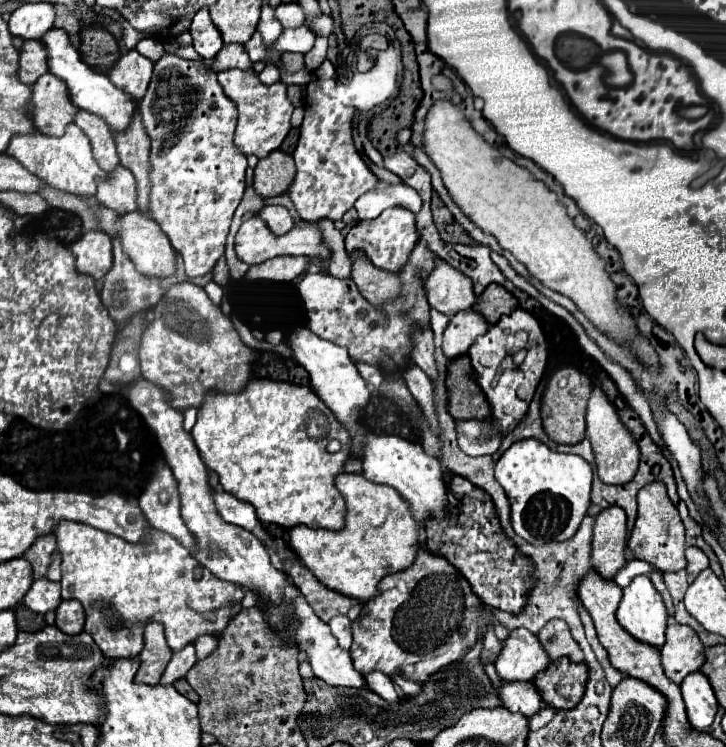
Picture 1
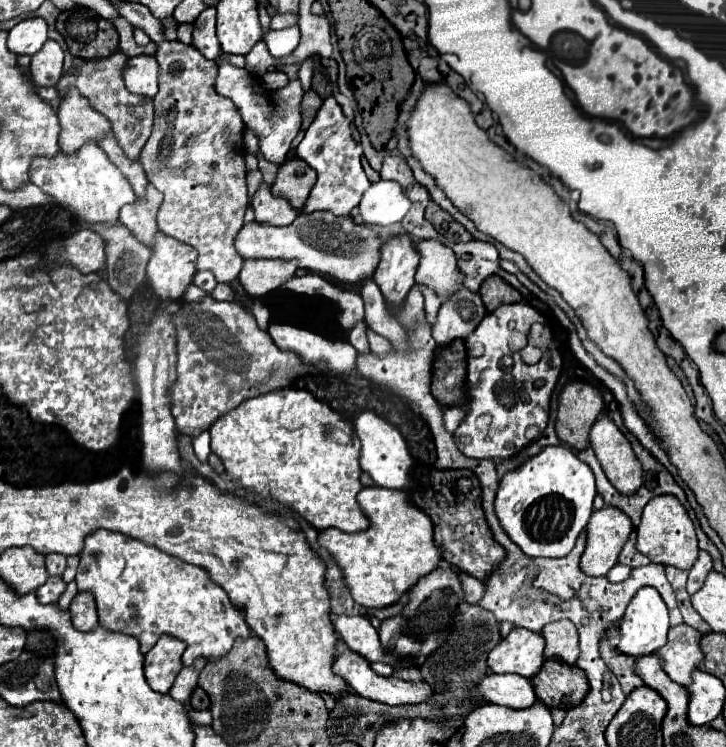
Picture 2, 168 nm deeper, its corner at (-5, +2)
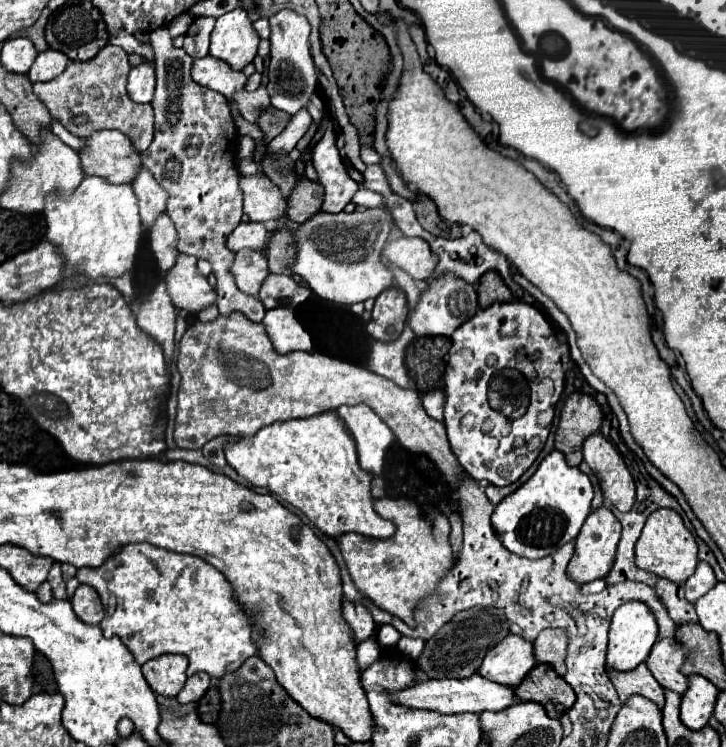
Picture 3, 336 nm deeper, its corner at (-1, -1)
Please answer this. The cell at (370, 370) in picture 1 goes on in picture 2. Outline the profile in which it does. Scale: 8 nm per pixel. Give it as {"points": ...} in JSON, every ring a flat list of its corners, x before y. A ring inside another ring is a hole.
{"points":[[365,321,357,324,350,332,348,341,357,349,359,354,365,354,369,352,369,342,366,335,367,324]]}

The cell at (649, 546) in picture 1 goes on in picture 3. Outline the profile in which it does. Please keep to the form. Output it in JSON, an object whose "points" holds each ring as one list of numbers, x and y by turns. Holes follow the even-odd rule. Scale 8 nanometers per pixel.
{"points":[[663,509,663,511,655,511,655,515,647,519,643,533,635,543,635,563,643,571,649,571,657,577,665,577,675,583,689,579,689,575,697,567,697,543,693,535,687,531,687,527,683,525,679,513,675,513,673,509]]}

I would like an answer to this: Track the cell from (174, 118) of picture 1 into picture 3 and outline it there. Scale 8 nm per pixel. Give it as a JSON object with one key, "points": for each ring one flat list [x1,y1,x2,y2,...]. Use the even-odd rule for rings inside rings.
{"points":[[165,27,151,33,155,51,157,89,153,99,155,109,155,139,143,153,143,165,151,171,157,183,169,193,167,215,179,233,179,251,185,255,203,257,213,265,217,275,217,307,221,315,233,311,243,313,253,323,265,315,263,303,253,295,243,295,229,273,233,253,225,247,227,235,241,223,243,193,239,191,237,171,237,127,229,113,227,99,207,87,199,87,191,79,193,59,173,47,173,39]]}

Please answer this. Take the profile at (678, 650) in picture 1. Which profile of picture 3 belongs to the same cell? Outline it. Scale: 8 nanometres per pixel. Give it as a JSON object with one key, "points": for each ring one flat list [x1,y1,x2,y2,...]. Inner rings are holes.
{"points":[[659,639,645,661,657,683,663,689,675,691,679,695,683,695,687,689,687,677,681,673,683,663,685,649,675,639]]}

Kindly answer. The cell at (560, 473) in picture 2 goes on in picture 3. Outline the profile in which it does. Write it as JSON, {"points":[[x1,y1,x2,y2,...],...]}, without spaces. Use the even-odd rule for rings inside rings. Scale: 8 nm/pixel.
{"points":[[551,451,533,477,495,507,491,523,505,549,519,557,541,559,577,537,591,511,591,499,593,487,589,477,577,467,569,467,563,453]]}

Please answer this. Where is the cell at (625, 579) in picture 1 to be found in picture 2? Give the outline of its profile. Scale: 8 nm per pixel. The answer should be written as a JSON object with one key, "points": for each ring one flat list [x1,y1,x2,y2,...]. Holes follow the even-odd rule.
{"points":[[617,564,615,568,611,568,611,572,607,574,607,580,611,580,611,582,625,582,627,578,629,578,629,574,631,574,631,566,625,566,625,564]]}

